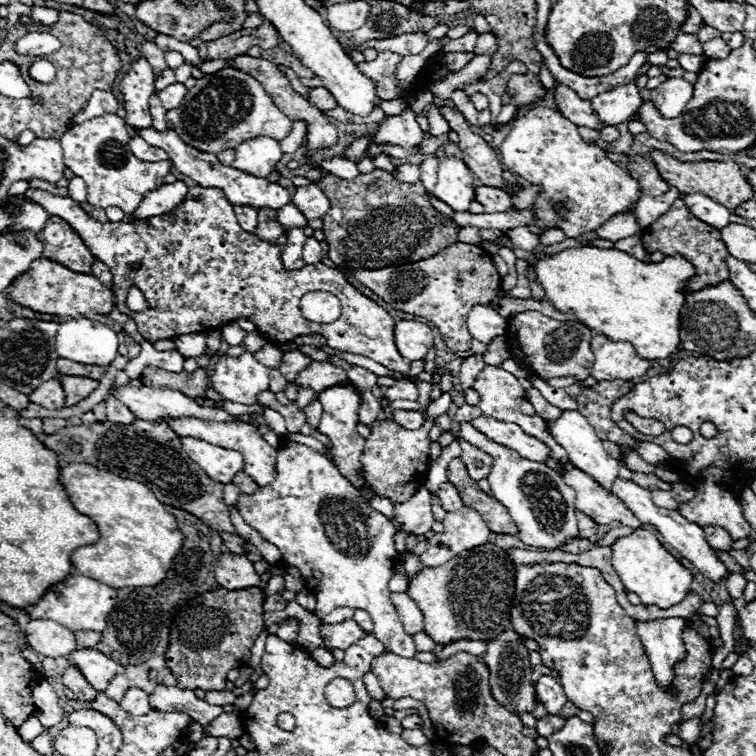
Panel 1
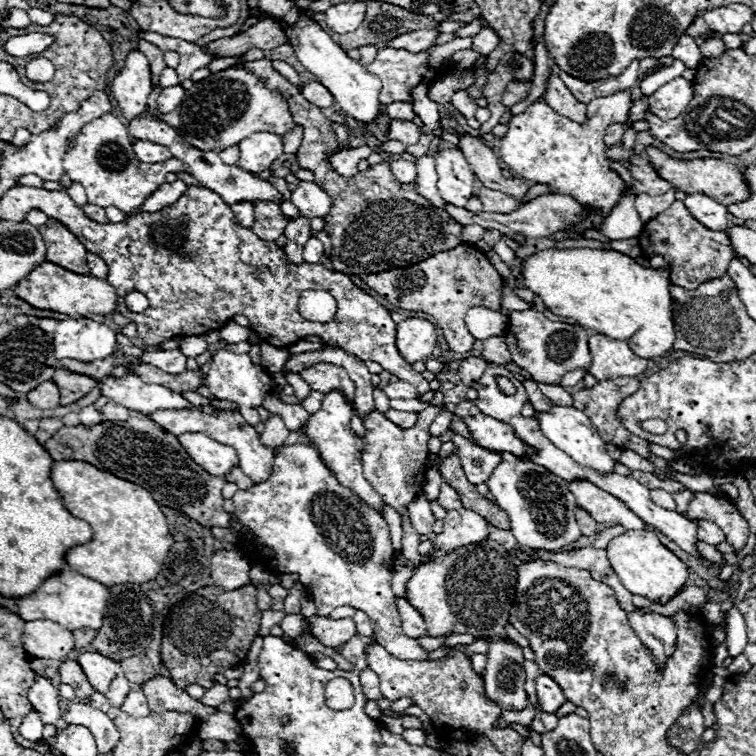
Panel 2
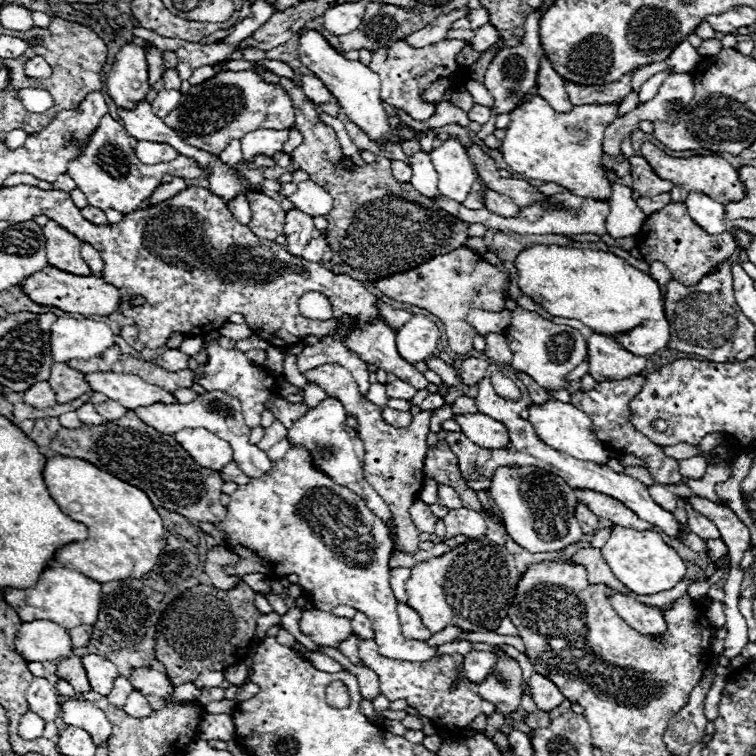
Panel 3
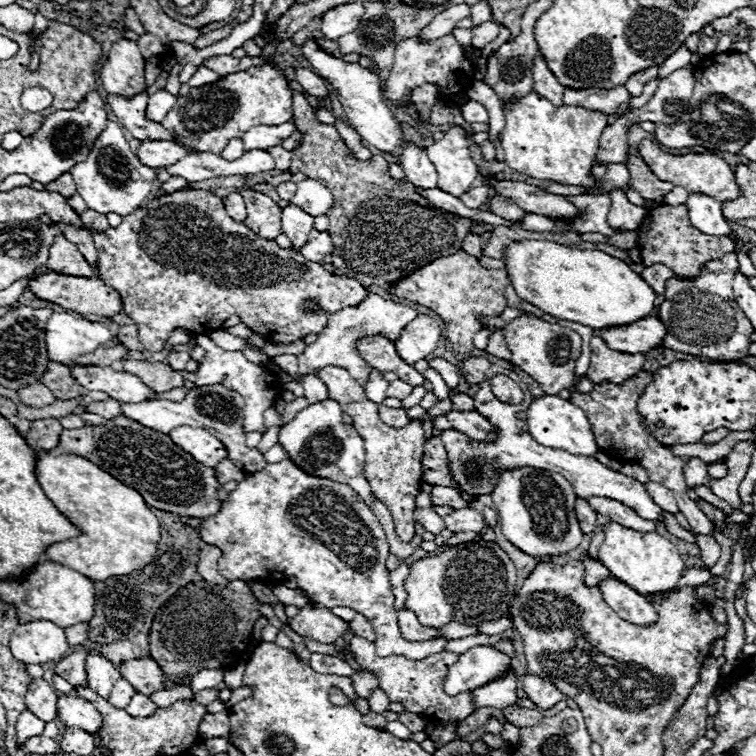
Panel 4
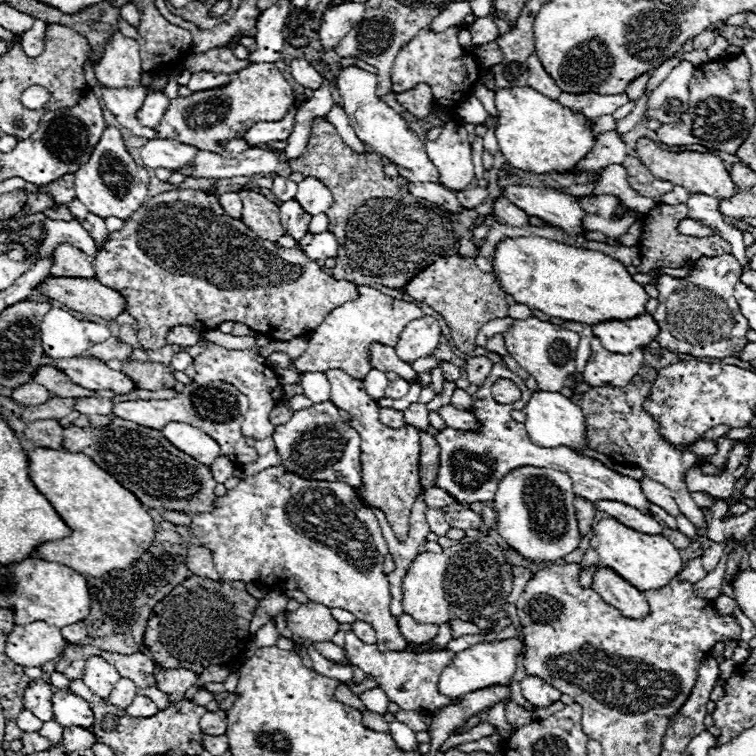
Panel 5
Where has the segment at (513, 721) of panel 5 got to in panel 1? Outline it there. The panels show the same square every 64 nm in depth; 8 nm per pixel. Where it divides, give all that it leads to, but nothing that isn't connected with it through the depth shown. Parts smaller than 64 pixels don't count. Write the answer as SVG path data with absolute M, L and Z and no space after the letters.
M546 716L546 718L538 720L536 730L538 730L540 736L546 738L546 736L558 732L558 728L562 728L562 724L564 724L564 718L560 718L560 716Z

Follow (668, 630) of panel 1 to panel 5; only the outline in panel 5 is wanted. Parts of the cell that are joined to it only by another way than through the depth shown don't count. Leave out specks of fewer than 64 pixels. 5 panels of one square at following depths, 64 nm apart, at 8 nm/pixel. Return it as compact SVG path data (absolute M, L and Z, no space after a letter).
M598 566L592 588L608 604L618 608L618 612L622 612L622 616L630 616L630 618L648 616L648 604L646 604L646 598L642 596L642 592L638 592L638 588L632 588L632 584L626 584L626 580L622 580L620 576L614 576L614 572L610 572L610 568Z

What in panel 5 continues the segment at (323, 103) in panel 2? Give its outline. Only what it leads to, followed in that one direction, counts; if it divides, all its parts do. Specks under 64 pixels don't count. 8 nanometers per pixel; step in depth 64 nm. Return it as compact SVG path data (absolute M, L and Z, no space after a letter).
M294 60L290 64L290 74L292 78L304 86L304 88L310 88L310 90L318 90L322 86L322 76L310 66L310 62L306 60Z

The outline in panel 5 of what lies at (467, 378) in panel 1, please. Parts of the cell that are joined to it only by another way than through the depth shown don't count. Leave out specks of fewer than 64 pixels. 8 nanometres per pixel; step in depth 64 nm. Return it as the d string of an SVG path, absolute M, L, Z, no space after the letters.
M476 356L476 358L468 358L466 360L466 376L470 380L470 384L476 384L476 386L482 386L488 372L492 370L492 362L486 358L486 356Z

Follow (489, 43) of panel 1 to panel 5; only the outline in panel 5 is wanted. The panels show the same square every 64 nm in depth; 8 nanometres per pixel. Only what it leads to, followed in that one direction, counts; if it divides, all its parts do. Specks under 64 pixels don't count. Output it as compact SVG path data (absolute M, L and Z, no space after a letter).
M478 18L472 26L468 26L468 30L472 34L472 44L474 46L494 42L496 36L498 36L498 26L494 24L492 18Z

